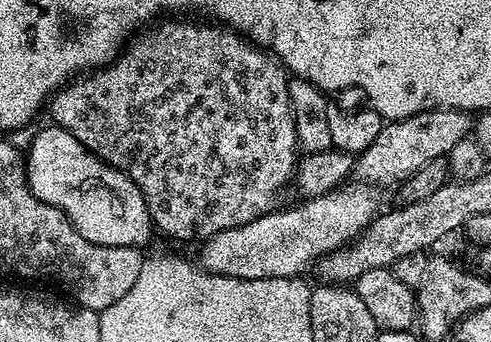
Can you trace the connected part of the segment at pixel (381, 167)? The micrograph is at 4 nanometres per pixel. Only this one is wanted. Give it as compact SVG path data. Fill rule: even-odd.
M435 108L387 121L380 136L376 136L376 140L372 140L372 144L368 144L368 148L364 148L364 152L353 159L353 177L362 184L379 182L382 186L392 186L424 168L424 164L437 158L446 158L452 148L460 144L460 140L471 137L471 134L472 118L464 110Z

